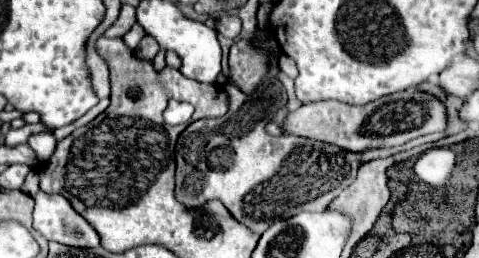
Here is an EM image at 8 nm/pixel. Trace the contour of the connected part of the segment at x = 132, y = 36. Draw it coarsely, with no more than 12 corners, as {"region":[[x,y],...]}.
{"region":[[135,23],[123,39],[135,49],[144,36],[143,28]]}

